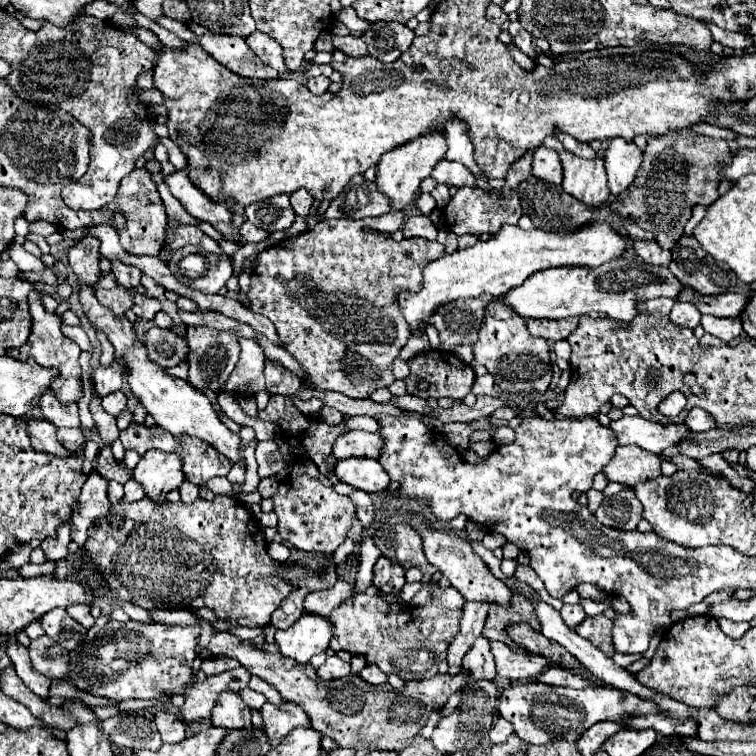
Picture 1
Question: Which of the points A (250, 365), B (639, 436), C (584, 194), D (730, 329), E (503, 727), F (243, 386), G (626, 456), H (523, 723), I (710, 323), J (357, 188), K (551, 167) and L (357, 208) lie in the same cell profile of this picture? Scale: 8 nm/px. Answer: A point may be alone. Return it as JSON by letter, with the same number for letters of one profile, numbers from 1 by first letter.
{"A":1,"B":2,"C":3,"D":4,"E":5,"F":1,"G":6,"H":7,"I":4,"J":8,"K":9,"L":8}

